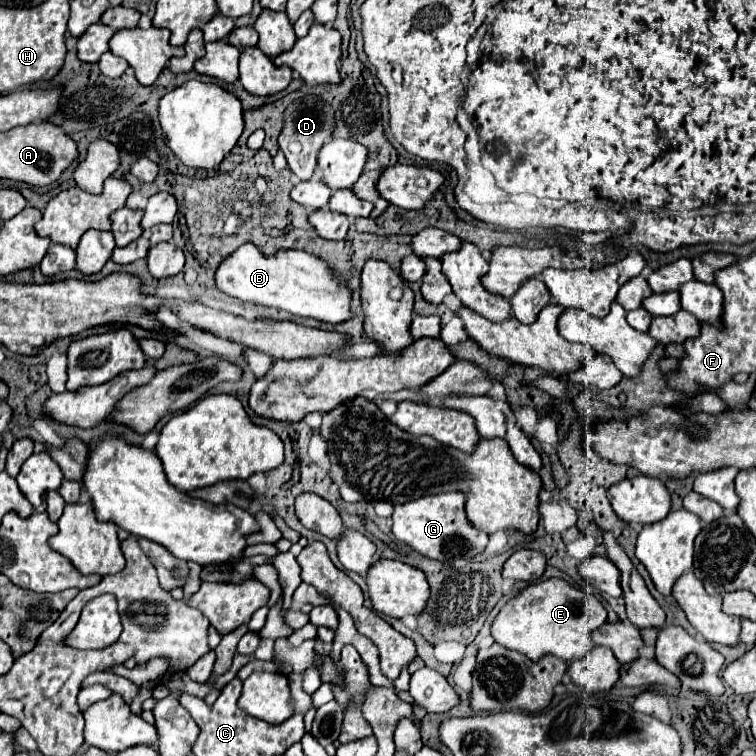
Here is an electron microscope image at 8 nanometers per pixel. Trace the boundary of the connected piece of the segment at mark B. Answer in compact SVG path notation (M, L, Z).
M242 244L220 264L216 284L220 292L240 298L242 302L280 308L296 316L308 316L328 324L340 324L352 318L352 288L336 276L328 262L302 250L284 250L278 252L278 256L264 256L254 244Z

